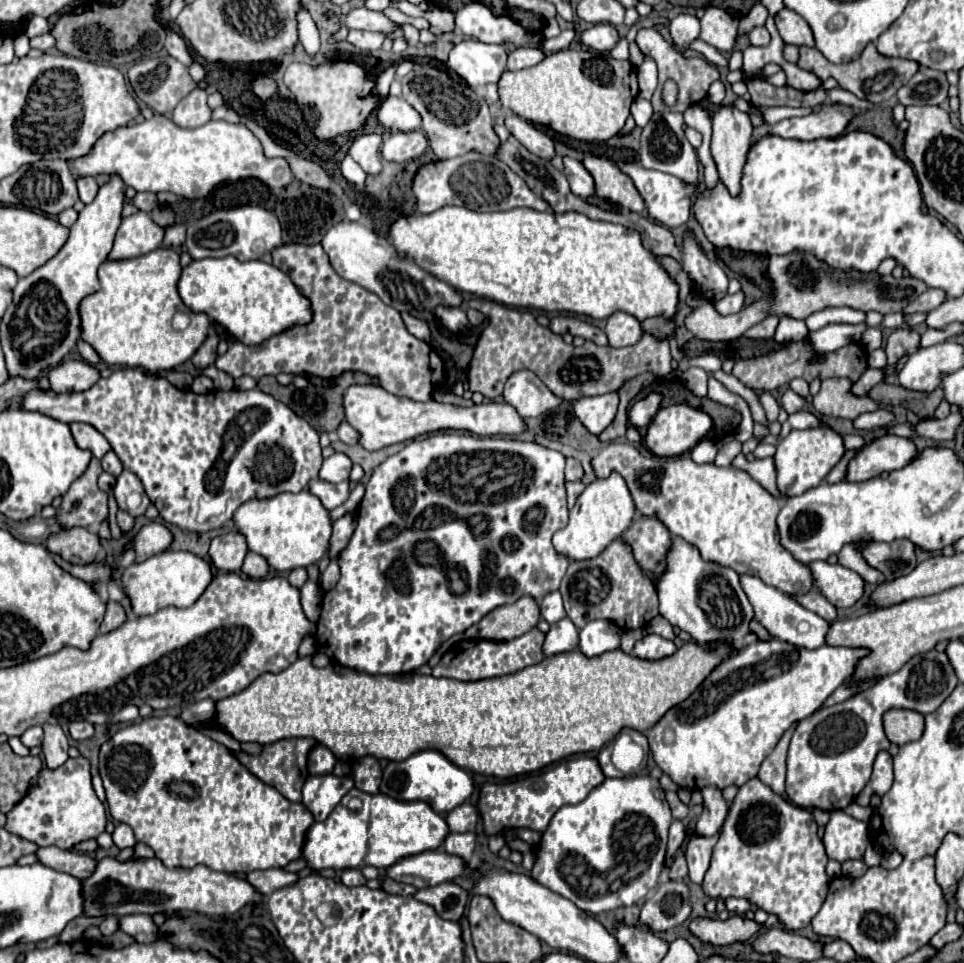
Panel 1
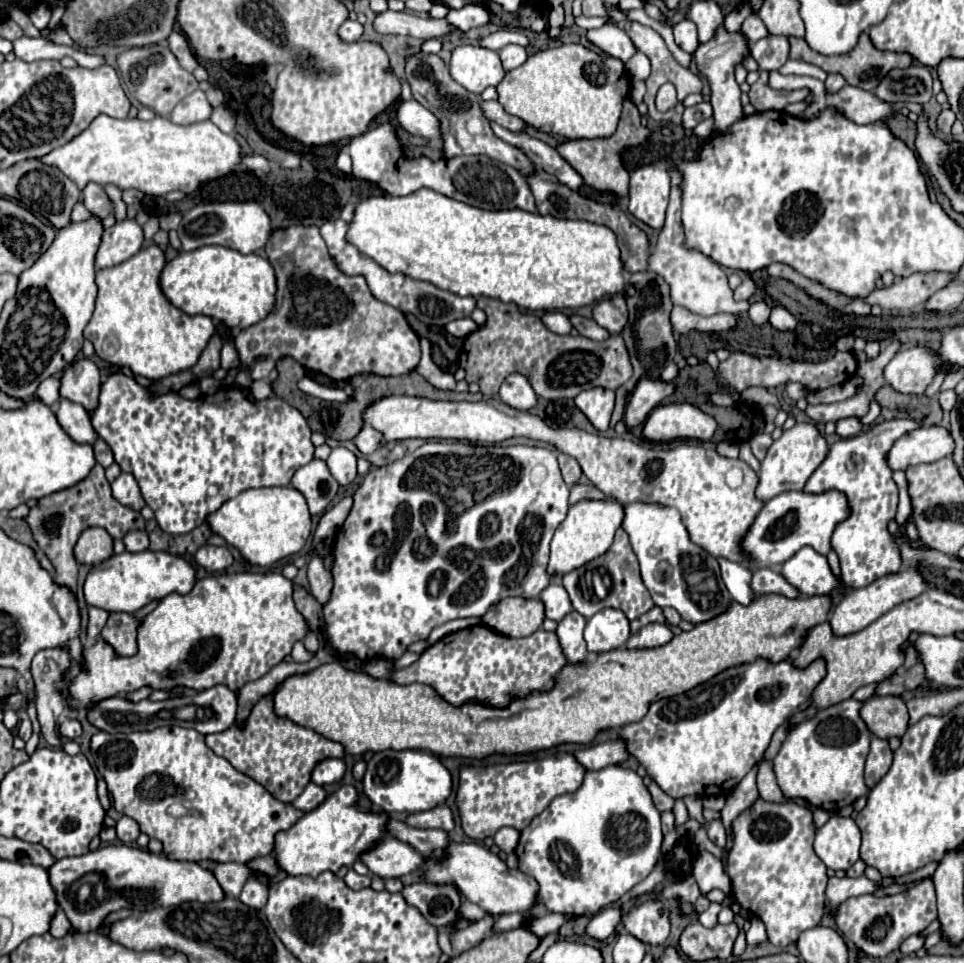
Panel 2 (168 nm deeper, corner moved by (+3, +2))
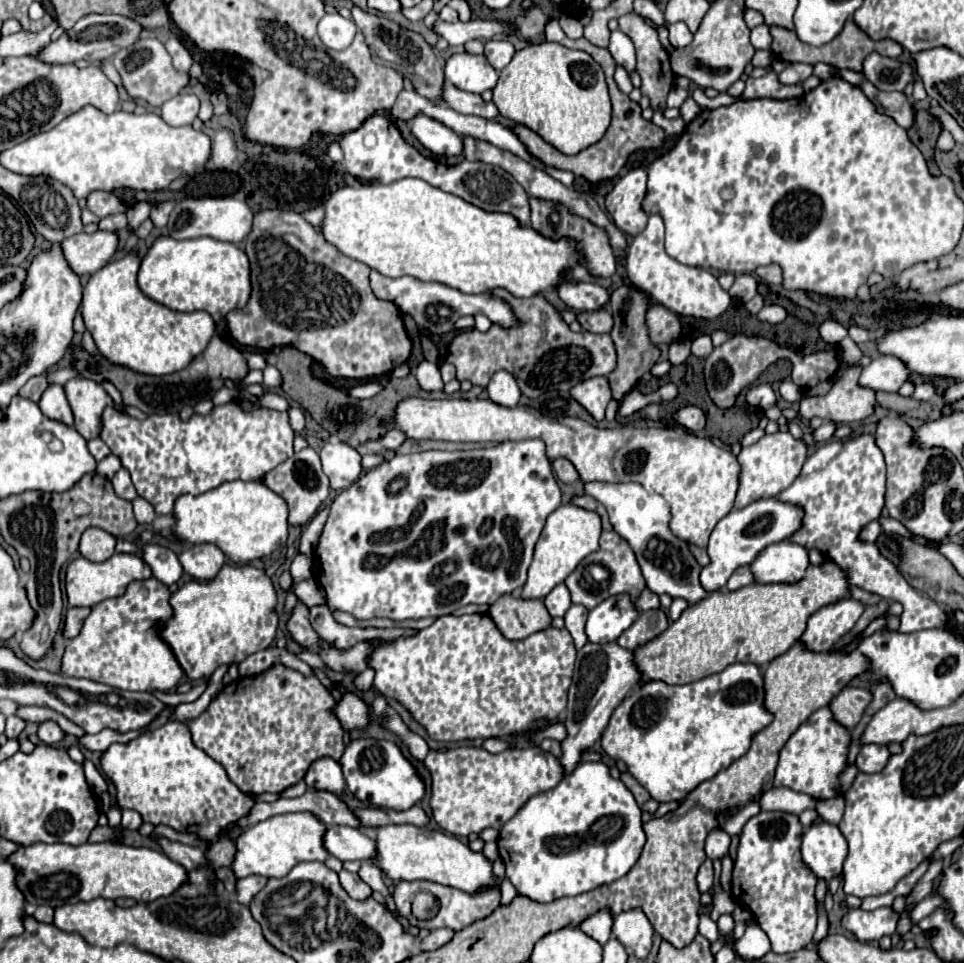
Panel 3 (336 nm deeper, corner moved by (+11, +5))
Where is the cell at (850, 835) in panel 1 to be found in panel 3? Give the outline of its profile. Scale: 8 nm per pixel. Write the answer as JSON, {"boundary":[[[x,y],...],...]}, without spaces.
{"boundary":[[[822,821],[820,825],[812,825],[802,837],[802,861],[818,879],[830,881],[832,877],[840,875],[846,853],[848,853],[848,843],[846,843],[844,835],[840,833],[840,829],[836,825],[830,825],[826,821]]]}

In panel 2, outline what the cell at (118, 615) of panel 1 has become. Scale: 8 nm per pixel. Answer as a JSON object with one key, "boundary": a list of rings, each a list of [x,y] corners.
{"boundary":[[[94,606],[88,610],[88,642],[96,640],[100,636],[100,632],[102,632],[108,616],[110,616],[110,612],[94,608]]]}

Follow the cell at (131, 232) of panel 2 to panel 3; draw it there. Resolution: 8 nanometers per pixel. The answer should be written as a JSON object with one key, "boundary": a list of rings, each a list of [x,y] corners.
{"boundary":[[[96,231],[92,235],[78,233],[62,239],[58,245],[62,247],[68,267],[72,267],[72,271],[82,277],[96,273],[112,259],[116,253],[118,237],[110,231]]]}

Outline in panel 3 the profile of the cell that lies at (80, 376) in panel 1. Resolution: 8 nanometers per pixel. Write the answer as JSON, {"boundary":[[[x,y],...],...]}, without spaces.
{"boundary":[[[70,379],[64,385],[64,391],[74,413],[74,427],[86,441],[100,437],[104,407],[116,407],[118,411],[124,411],[112,401],[102,385],[90,379]]]}

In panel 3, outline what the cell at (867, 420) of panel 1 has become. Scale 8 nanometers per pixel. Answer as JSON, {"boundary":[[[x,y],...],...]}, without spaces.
{"boundary":[[[824,421],[816,431],[812,431],[812,437],[814,437],[814,441],[818,441],[818,443],[828,441],[832,435],[834,435],[834,423],[832,423],[832,421]]]}

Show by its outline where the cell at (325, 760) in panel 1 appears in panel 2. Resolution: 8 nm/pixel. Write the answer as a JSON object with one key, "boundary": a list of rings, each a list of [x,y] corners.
{"boundary":[[[326,758],[324,762],[318,762],[312,770],[312,782],[326,786],[332,782],[338,782],[344,776],[344,760],[342,758]]]}

